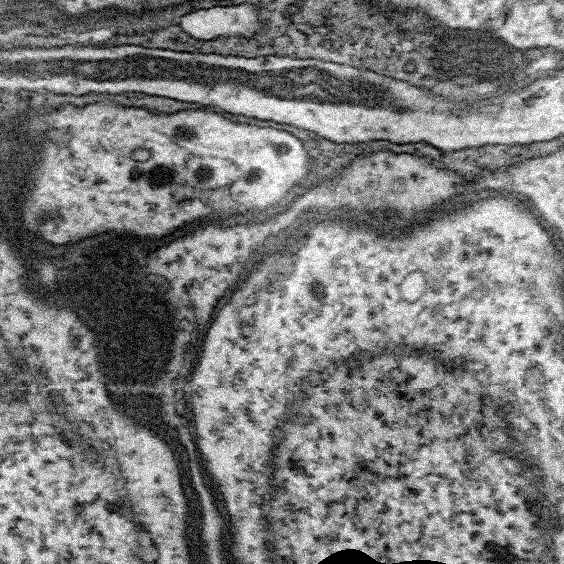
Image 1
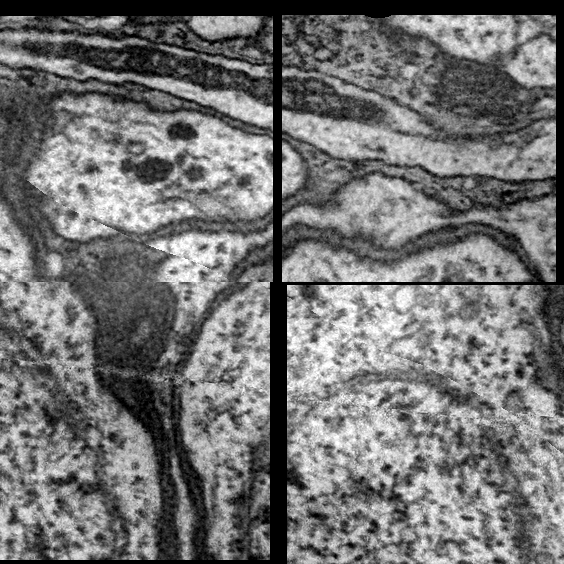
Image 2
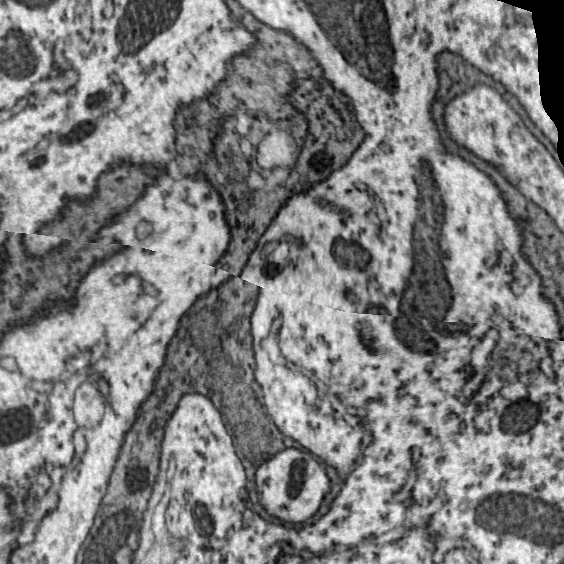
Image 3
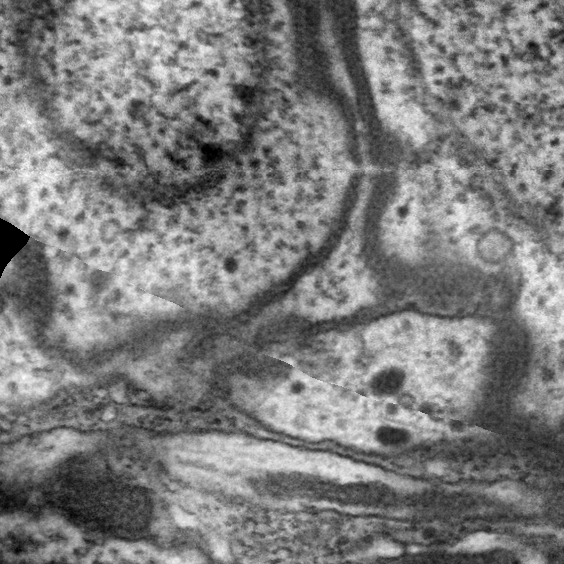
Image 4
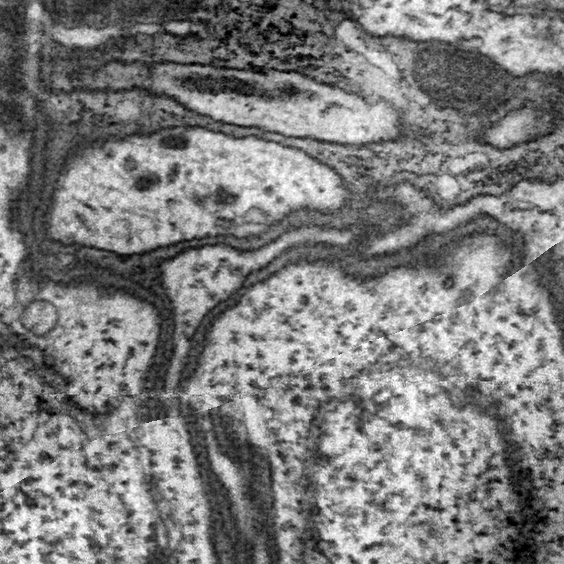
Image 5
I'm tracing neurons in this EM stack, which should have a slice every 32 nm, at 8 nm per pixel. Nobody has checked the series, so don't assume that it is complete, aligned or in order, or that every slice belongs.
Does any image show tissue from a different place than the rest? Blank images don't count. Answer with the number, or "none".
3

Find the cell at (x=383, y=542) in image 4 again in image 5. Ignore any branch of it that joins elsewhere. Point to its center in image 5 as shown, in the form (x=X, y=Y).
(x=179, y=28)

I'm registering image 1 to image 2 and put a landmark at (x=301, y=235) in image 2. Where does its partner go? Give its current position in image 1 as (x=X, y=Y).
(x=315, y=223)

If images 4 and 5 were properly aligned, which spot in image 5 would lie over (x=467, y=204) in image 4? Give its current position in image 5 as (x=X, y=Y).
(x=66, y=359)

